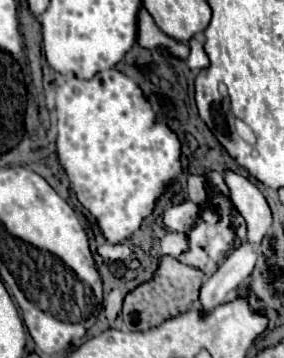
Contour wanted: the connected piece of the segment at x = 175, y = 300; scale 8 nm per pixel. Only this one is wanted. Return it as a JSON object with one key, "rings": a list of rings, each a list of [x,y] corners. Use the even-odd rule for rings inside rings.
{"rings":[[[161,256],[155,278],[147,284],[141,284],[139,288],[135,288],[133,292],[127,294],[125,304],[123,304],[123,318],[129,324],[133,324],[135,328],[147,330],[147,328],[161,324],[167,318],[187,312],[193,308],[193,304],[199,304],[199,290],[201,290],[203,278],[205,278],[203,270],[187,266],[187,264],[179,262],[177,258]],[[133,316],[135,316],[135,320],[133,320]]]}

